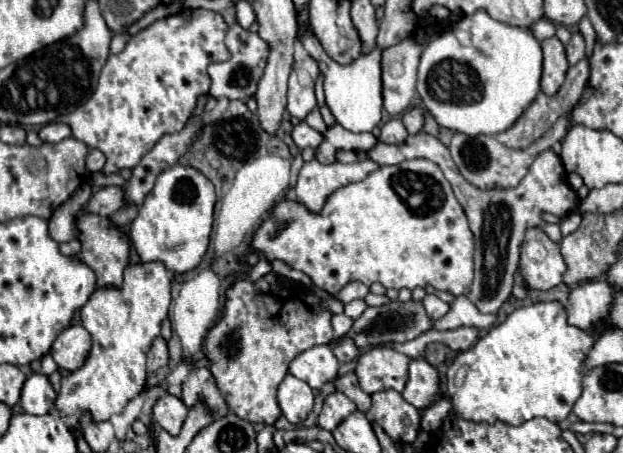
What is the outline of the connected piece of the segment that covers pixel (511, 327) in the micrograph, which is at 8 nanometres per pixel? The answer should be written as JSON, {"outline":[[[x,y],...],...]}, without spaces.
{"outline":[[[537,302],[517,308],[503,324],[479,338],[471,350],[459,352],[447,370],[453,414],[487,424],[497,418],[511,426],[537,416],[553,422],[565,420],[581,394],[583,358],[595,342],[595,334],[565,322],[567,314],[559,302]]]}

